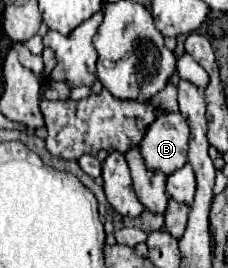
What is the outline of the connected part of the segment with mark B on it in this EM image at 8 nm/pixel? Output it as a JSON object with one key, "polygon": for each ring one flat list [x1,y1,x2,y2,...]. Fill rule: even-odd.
{"polygon":[[179,112,159,116,159,120,151,124,151,128,139,144,139,152,145,160,147,170,163,172,165,176,185,166,187,150,189,126,183,120,183,116,179,116]]}

